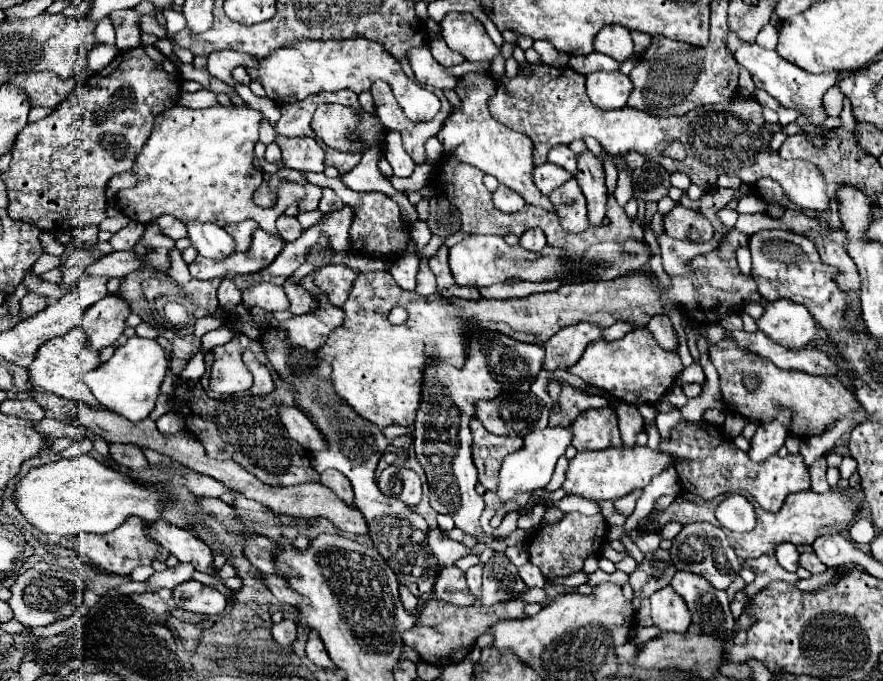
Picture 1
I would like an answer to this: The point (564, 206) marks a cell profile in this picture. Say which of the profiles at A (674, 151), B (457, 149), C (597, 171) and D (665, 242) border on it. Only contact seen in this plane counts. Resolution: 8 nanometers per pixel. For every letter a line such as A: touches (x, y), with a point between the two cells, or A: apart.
A: apart
B: touches (550, 203)
C: touches (585, 200)
D: apart

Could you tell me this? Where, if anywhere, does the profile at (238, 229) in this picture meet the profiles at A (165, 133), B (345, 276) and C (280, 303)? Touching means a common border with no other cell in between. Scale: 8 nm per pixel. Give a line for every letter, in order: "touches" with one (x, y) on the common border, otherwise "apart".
A: touches (243, 220)
B: apart
C: apart

